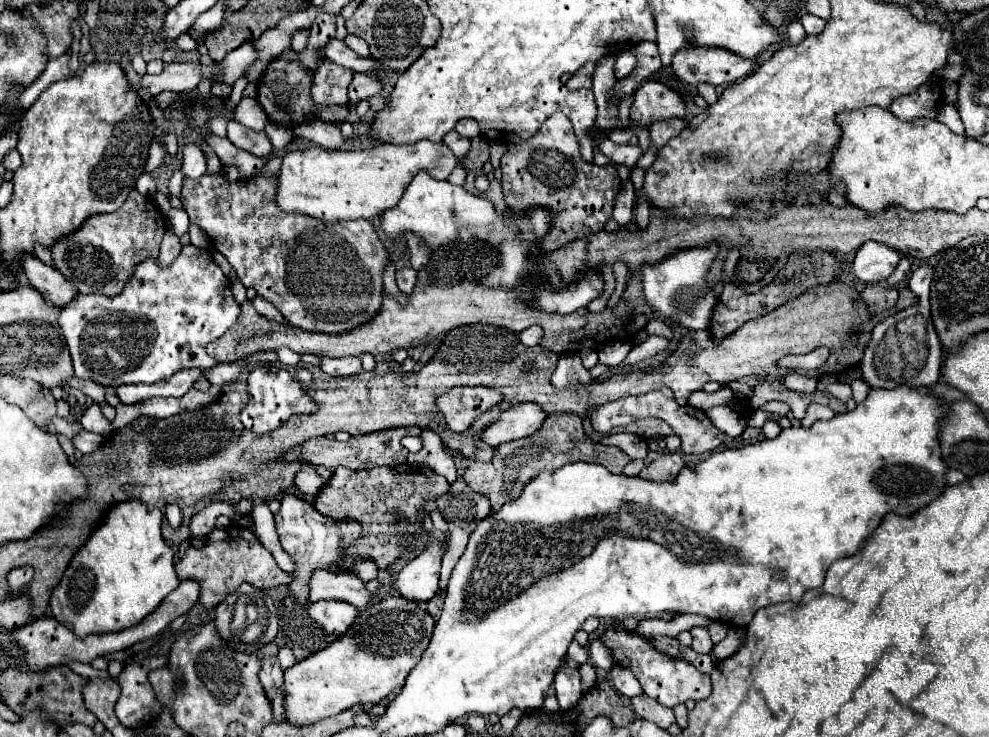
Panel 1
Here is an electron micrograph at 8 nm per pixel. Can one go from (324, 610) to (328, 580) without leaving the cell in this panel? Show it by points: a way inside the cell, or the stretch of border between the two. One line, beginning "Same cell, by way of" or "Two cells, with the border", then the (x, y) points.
Two cells, with the border (311, 602), (328, 599), (346, 601), (346, 603), (354, 605), (354, 607), (356, 607), (356, 609), (358, 609), (359, 612)

